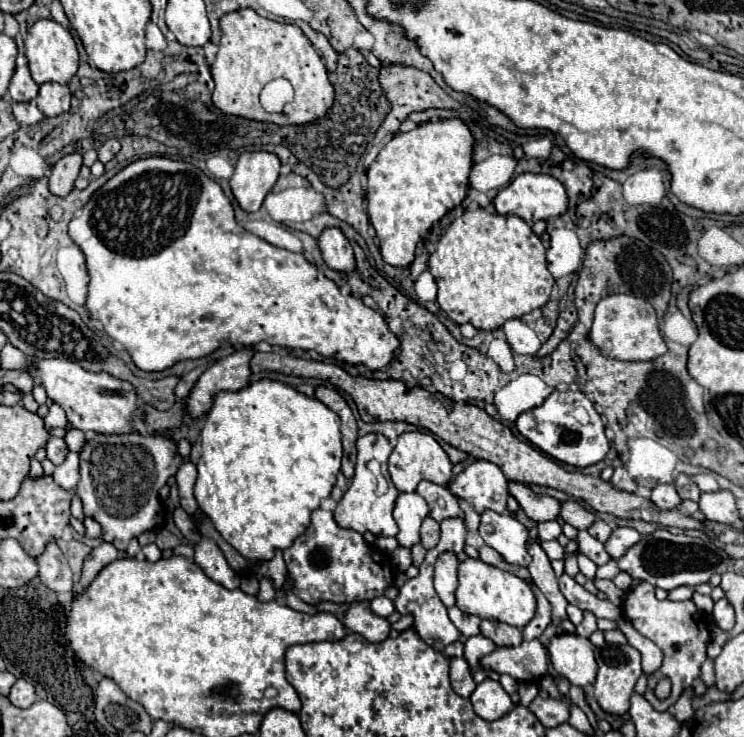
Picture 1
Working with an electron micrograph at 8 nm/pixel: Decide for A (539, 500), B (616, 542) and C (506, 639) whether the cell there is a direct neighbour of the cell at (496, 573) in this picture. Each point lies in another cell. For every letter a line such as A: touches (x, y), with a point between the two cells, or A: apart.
A: apart
B: apart
C: touches (503, 622)

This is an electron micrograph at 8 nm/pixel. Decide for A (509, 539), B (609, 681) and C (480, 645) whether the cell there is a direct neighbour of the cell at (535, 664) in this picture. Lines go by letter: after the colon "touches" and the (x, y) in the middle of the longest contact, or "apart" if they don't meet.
A: apart
B: apart
C: touches (483, 657)

